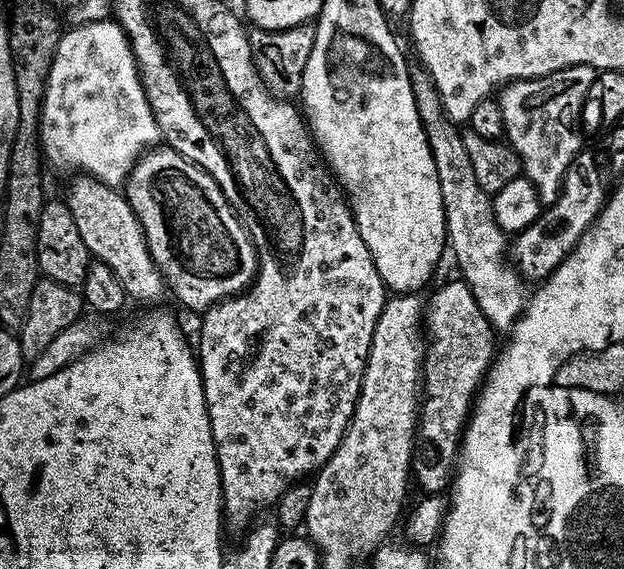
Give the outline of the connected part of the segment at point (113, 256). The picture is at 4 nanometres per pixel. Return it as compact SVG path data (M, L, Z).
M78 175L73 179L75 180L64 196L64 202L75 218L76 229L79 230L91 258L112 269L131 300L150 303L165 296L166 286L162 272L152 261L139 219L125 194L90 176Z

